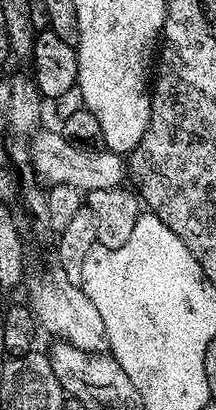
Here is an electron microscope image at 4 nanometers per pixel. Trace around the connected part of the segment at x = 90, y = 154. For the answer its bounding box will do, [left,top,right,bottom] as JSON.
[30,130,126,193]

